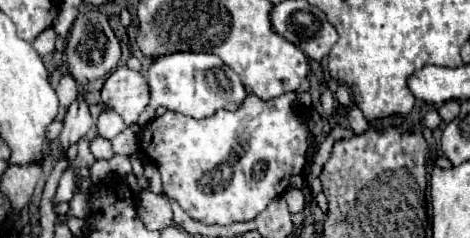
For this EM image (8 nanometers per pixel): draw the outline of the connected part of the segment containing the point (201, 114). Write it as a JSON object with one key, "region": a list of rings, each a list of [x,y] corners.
{"region":[[[174,52],[156,56],[148,68],[148,84],[152,90],[152,100],[148,110],[142,114],[142,122],[146,124],[148,112],[164,106],[168,110],[180,112],[192,118],[206,118],[212,116],[218,108],[234,110],[246,98],[246,88],[240,76],[228,68],[216,54],[204,52]]]}

